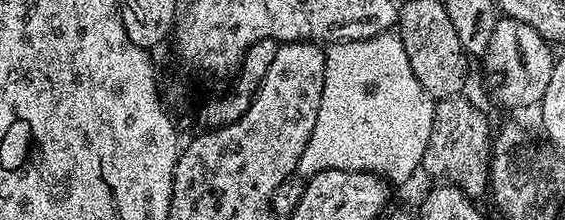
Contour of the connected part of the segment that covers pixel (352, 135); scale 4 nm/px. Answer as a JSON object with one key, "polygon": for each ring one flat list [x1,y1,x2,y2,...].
{"polygon":[[398,33,378,34,365,40,337,42,326,47,325,88,321,96,321,112,305,152,301,152,298,173,304,179,326,170,365,170,380,175,392,183,411,178,423,165,429,132,433,132,436,99,421,88,421,80,413,76,405,44]]}

